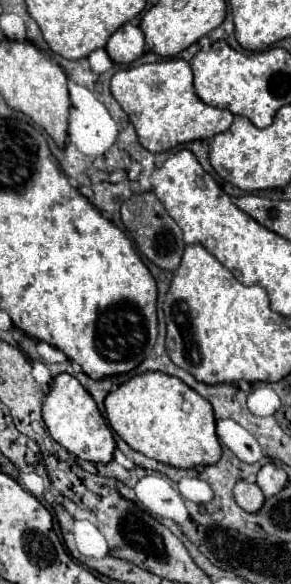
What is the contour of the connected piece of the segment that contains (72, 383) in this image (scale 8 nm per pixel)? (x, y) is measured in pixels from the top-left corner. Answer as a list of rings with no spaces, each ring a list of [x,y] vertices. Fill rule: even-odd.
[[[59,374],[57,378],[53,378],[49,392],[43,396],[43,420],[47,424],[51,438],[77,458],[95,464],[109,464],[113,460],[115,452],[113,432],[107,426],[105,418],[101,416],[91,394],[79,384],[75,376]]]

